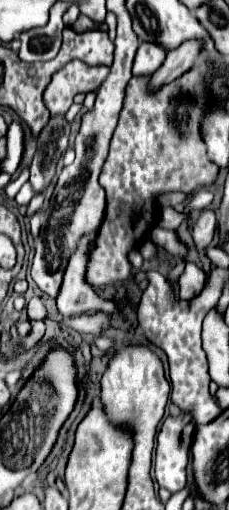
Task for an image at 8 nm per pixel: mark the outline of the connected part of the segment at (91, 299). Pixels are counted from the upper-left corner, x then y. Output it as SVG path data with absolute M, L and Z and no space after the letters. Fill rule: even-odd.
M98 229L80 237L76 251L68 259L68 267L64 271L62 287L60 287L60 293L58 293L58 311L66 317L92 313L92 311L104 311L113 314L119 308L124 309L130 303L128 296L120 303L100 299L94 293L92 285L88 285L86 265L88 265L88 259L90 259L90 251L96 243L96 235L98 235Z

